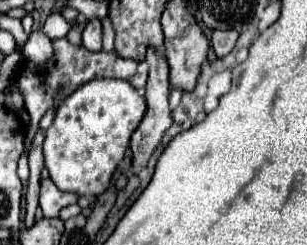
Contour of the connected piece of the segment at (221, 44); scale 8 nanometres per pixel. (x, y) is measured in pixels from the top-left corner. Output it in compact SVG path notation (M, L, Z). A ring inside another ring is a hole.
M228 29L228 31L214 31L212 33L212 49L214 49L214 53L216 53L216 57L224 57L224 55L228 55L232 49L234 49L234 45L236 45L236 39L238 39L238 31L234 31L234 29Z

